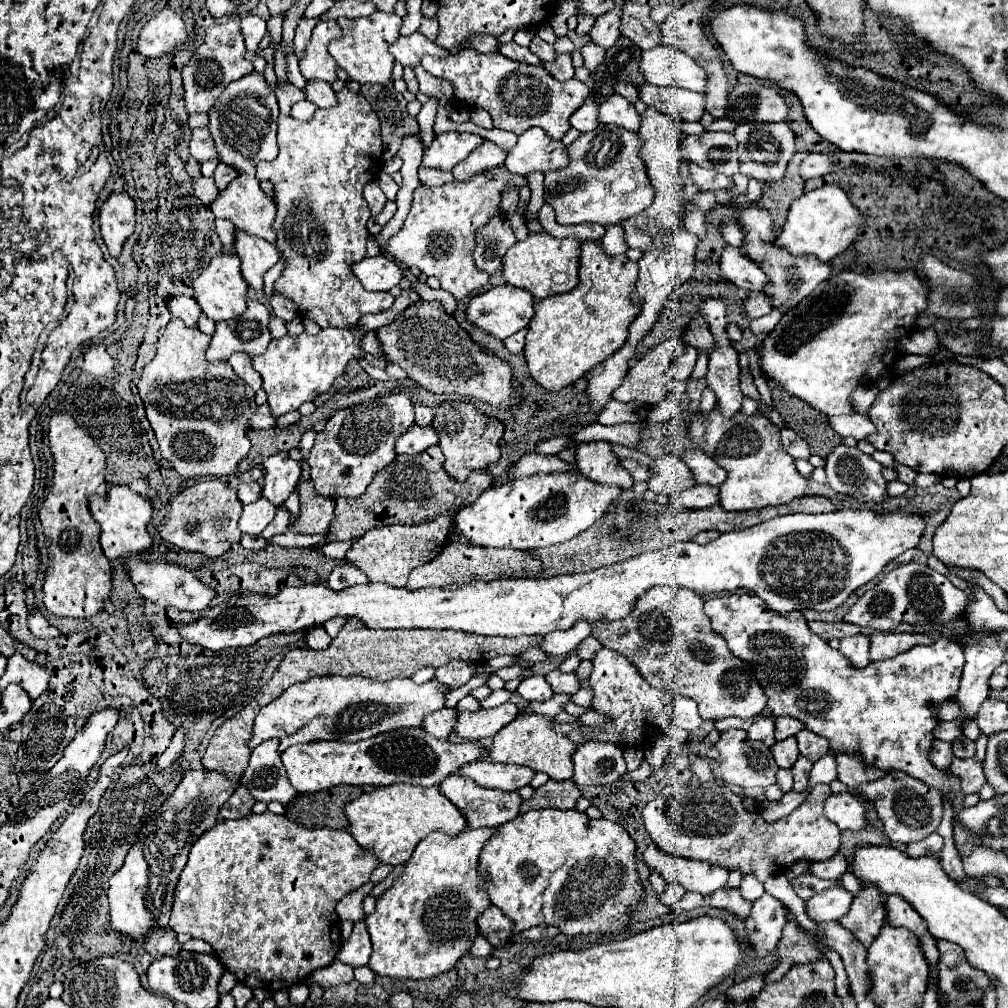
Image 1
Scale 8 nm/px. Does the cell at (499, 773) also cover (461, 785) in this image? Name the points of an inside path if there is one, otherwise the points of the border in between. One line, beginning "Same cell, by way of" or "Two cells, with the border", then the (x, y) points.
Two cells, with the border (459, 772), (462, 775), (470, 776), (473, 780), (475, 780), (475, 782), (478, 782), (481, 786), (487, 788), (499, 789), (500, 791), (518, 791)

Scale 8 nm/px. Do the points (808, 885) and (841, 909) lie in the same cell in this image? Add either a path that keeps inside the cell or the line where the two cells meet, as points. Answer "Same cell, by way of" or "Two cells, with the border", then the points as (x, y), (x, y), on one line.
Two cells, with the border (806, 901), (808, 897), (820, 894), (823, 890), (832, 888), (832, 885), (837, 885), (839, 882)

